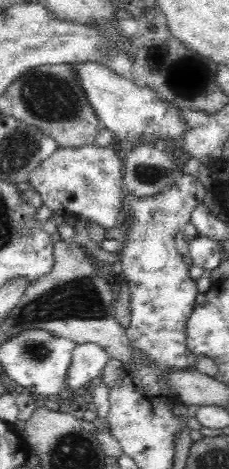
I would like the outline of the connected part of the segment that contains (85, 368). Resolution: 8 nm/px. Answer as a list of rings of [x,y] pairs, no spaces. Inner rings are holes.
[[[81,343],[72,351],[67,385],[72,390],[102,375],[110,355],[98,343]]]

